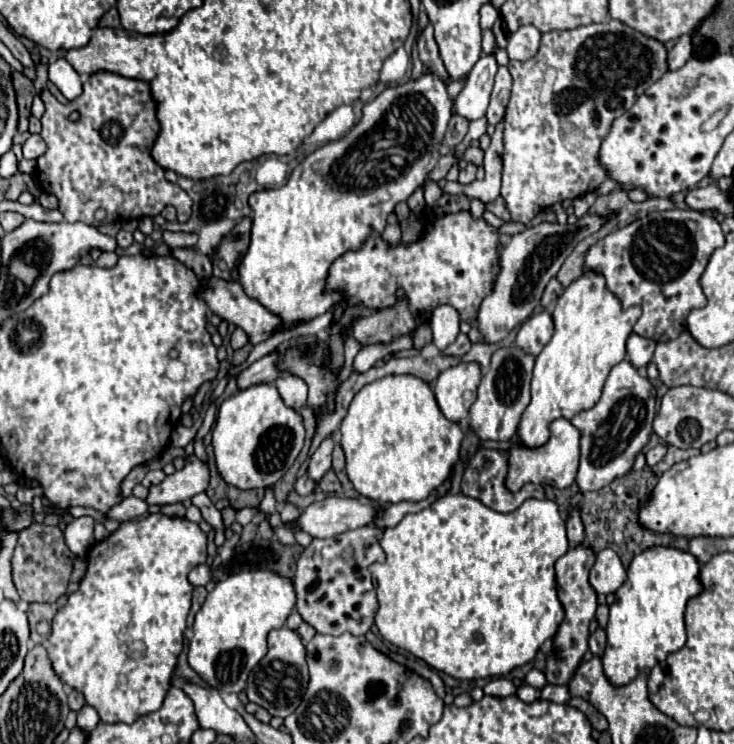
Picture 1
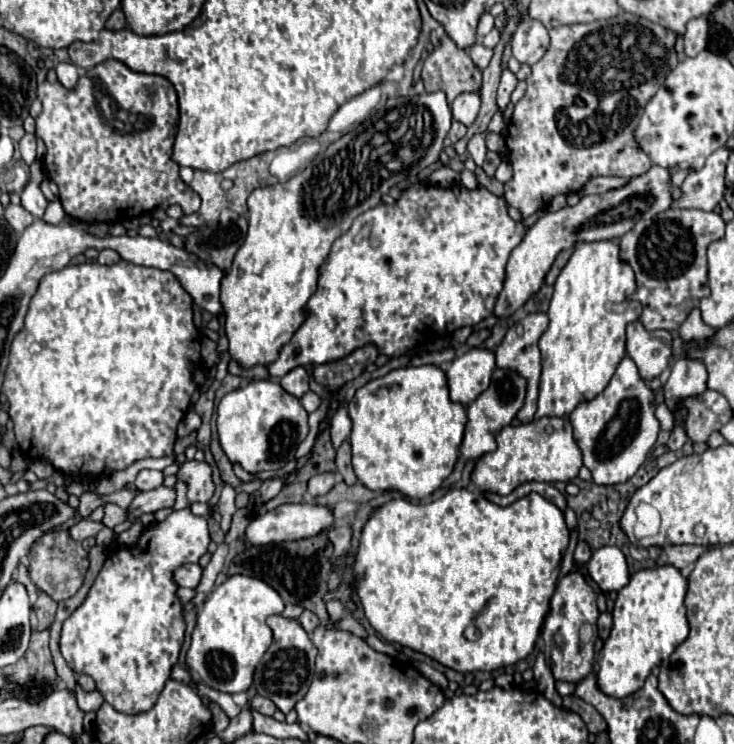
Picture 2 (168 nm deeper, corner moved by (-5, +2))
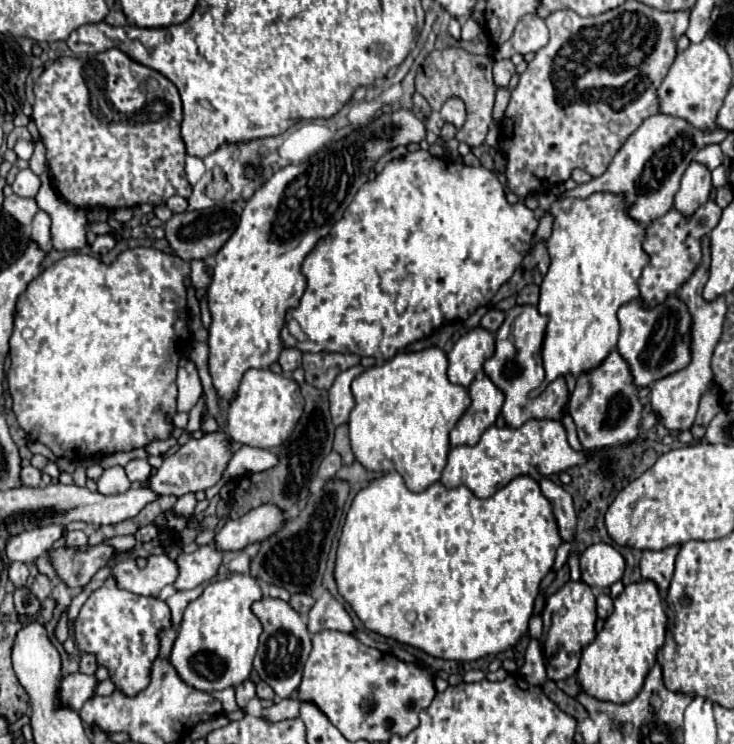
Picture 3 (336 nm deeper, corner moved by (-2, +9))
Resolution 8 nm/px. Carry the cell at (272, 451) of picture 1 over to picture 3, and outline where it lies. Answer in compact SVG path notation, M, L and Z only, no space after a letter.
M249 369L237 395L229 401L227 409L227 435L231 441L257 447L257 449L277 449L293 433L299 417L303 415L303 395L299 385L285 377L277 375L271 369Z

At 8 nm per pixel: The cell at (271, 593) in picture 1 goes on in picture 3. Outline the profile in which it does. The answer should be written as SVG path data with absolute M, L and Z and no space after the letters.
M235 573L227 579L209 583L201 597L187 605L169 657L171 665L187 685L211 693L235 687L249 677L259 635L263 631L261 621L251 611L251 605L259 599L263 599L263 591L257 579L247 573Z

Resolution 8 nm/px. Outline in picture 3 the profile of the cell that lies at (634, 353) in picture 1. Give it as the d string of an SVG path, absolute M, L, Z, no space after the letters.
M671 295L663 305L655 309L643 307L641 299L635 299L623 305L617 313L621 323L621 337L619 337L619 353L631 365L633 381L637 387L649 387L657 379L663 379L689 363L689 341L691 341L691 317L685 303Z

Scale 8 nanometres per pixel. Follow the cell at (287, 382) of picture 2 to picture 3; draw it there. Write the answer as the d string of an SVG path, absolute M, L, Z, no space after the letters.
M283 349L279 355L279 365L283 373L293 373L297 367L301 367L301 351L299 349Z

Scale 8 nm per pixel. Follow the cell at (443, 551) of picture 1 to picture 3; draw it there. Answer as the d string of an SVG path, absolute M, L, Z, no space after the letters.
M391 471L383 475L381 479L373 479L365 489L357 493L357 497L351 503L351 509L347 513L347 521L343 525L339 549L337 549L337 561L335 561L335 581L341 597L353 607L355 615L365 623L369 631L375 631L383 637L407 643L411 647L417 647L433 657L441 659L453 659L453 661L475 661L487 655L497 655L501 651L507 651L519 643L519 639L529 629L529 617L533 615L533 605L539 595L539 583L541 579L551 571L555 561L555 551L561 545L559 525L555 523L553 507L549 499L539 491L539 485L531 477L515 477L509 485L499 489L493 497L479 499L473 495L467 487L455 487L447 489L443 483L433 483L423 493L411 493L407 491L403 477L397 471Z

